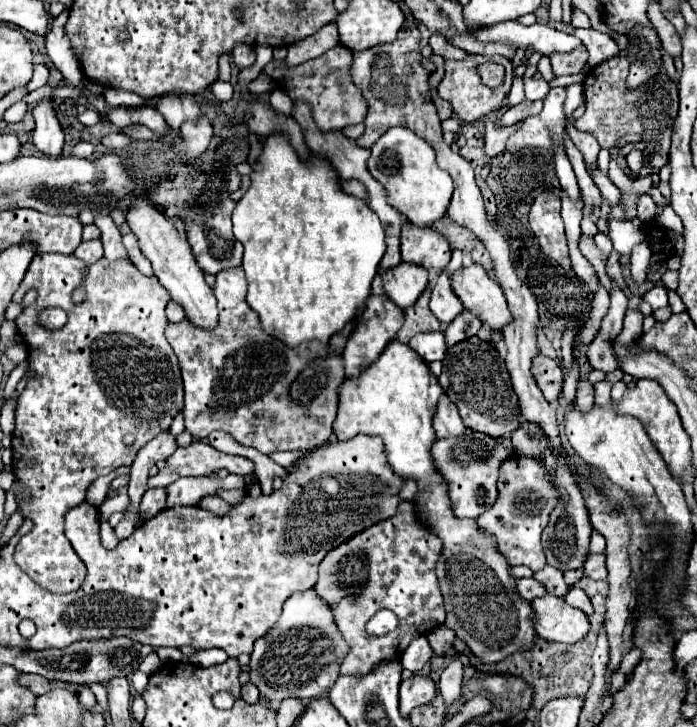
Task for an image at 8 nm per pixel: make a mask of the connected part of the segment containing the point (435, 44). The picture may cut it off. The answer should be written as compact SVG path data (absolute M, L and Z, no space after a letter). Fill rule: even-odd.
M434 34L430 38L430 46L432 46L432 52L442 56L442 58L450 58L450 60L464 60L468 54L464 50L456 50L454 46L448 46L448 42L440 36L440 34Z

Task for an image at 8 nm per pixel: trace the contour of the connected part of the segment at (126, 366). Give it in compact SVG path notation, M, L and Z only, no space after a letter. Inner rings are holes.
M38 254L12 300L22 306L16 326L24 336L30 370L36 372L18 398L16 428L12 434L12 470L16 476L14 490L22 494L20 514L34 522L34 528L18 542L14 558L16 564L22 566L22 570L26 570L42 588L50 592L74 592L86 576L86 566L64 536L66 512L86 498L86 490L96 478L106 476L120 466L130 466L138 450L150 438L168 430L174 414L182 410L184 390L180 366L172 346L164 338L168 322L164 310L170 294L156 276L146 278L128 260L110 262L102 258L92 266L84 266L84 262L76 256ZM82 270L88 270L86 278L82 276ZM80 284L86 288L86 300L76 306L72 302L72 292ZM28 290L36 290L34 304L22 302ZM48 306L60 306L68 314L64 328L46 330L36 324L40 310ZM128 432L136 436L134 446L122 444L122 438Z

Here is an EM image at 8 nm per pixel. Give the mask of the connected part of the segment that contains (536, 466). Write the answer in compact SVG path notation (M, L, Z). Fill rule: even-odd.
M516 452L510 456L510 460L506 460L500 466L498 498L492 504L492 508L478 518L478 528L496 538L498 552L508 560L510 566L524 564L534 572L546 566L540 534L546 528L548 516L554 510L554 506L562 498L566 498L564 488L554 488L554 484L550 482L550 474L552 472L546 470L546 466L536 458L522 456Z

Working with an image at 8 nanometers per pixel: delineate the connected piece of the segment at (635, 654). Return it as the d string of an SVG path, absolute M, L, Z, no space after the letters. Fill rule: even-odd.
M632 648L628 654L624 654L624 656L622 656L620 672L622 672L624 676L630 676L630 674L632 674L632 670L634 670L634 666L636 666L638 662L640 662L640 650Z

